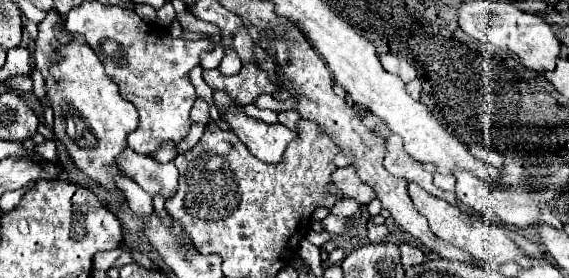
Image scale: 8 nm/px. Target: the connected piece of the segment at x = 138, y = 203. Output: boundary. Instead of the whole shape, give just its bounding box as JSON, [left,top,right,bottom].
[114,175,152,213]

